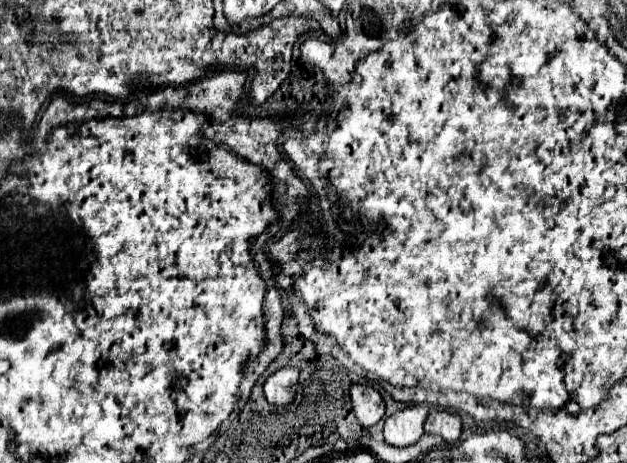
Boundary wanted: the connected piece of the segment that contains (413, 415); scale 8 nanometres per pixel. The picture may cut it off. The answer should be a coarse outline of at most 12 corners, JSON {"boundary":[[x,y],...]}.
{"boundary":[[414,405],[384,421],[384,439],[410,447],[424,435],[428,407]]}

